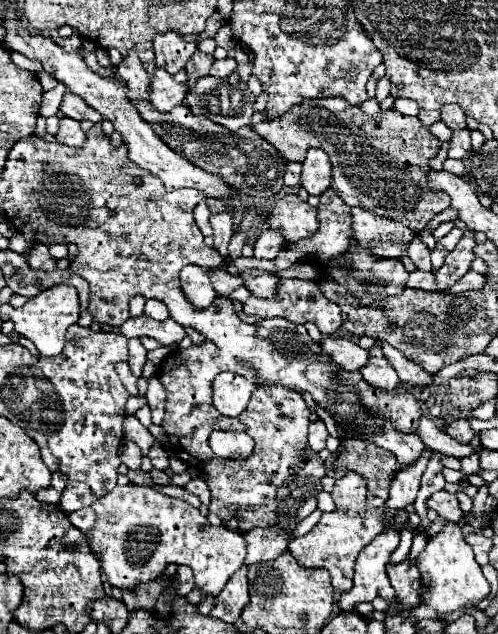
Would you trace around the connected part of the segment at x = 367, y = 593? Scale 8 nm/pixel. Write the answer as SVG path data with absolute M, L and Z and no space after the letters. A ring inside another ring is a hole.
M388 529L386 533L382 533L380 537L376 537L372 543L368 543L360 555L358 555L358 561L356 561L356 573L354 573L354 587L346 593L340 595L338 599L338 607L342 611L354 611L354 607L358 603L364 603L364 601L372 601L374 597L384 597L388 603L390 603L390 609L392 613L402 613L402 607L400 607L400 601L388 581L388 575L386 575L386 565L388 565L388 557L392 553L392 549L396 549L400 541L400 533L396 533L394 529Z

